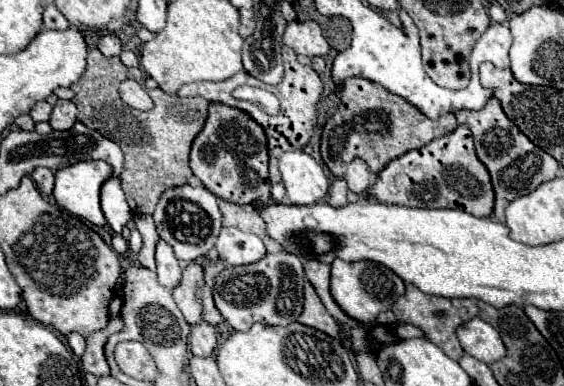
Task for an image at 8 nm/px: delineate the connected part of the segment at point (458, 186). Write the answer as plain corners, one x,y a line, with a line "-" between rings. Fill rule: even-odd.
457,127
451,135
431,141
427,147
409,151
387,163
379,173
367,197
375,197
379,203
403,205
403,207
429,207
429,209
463,209
475,217
491,217
493,211
493,187
483,163
479,163
473,137
467,127

